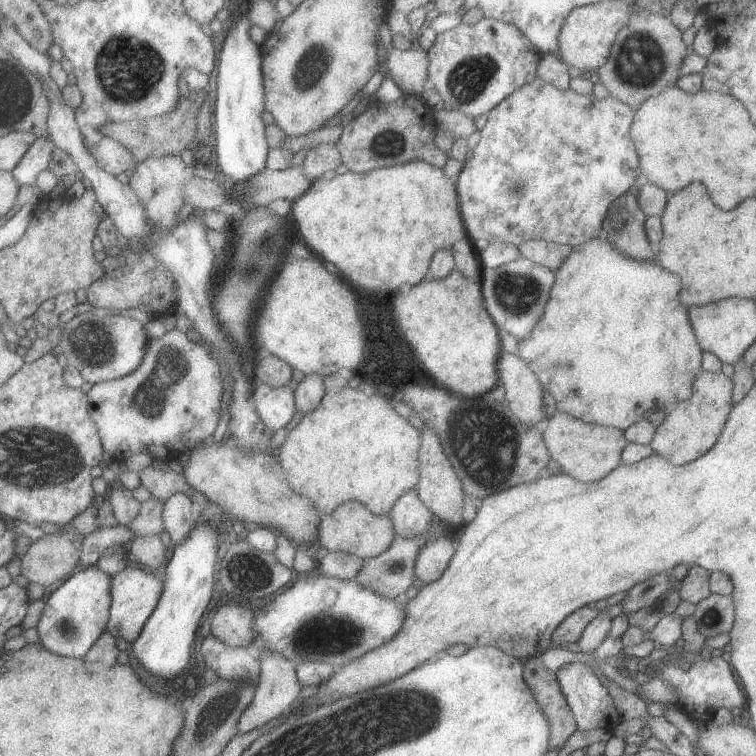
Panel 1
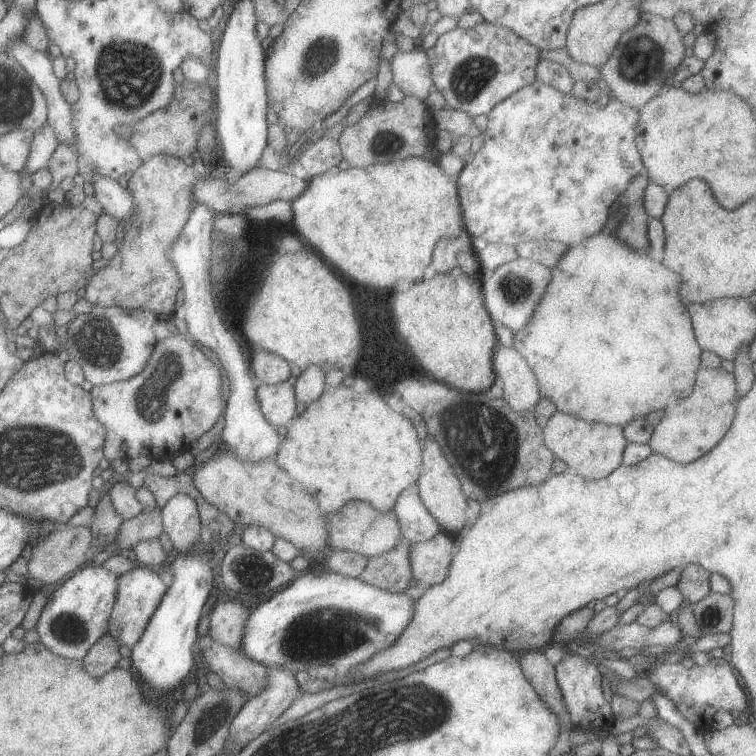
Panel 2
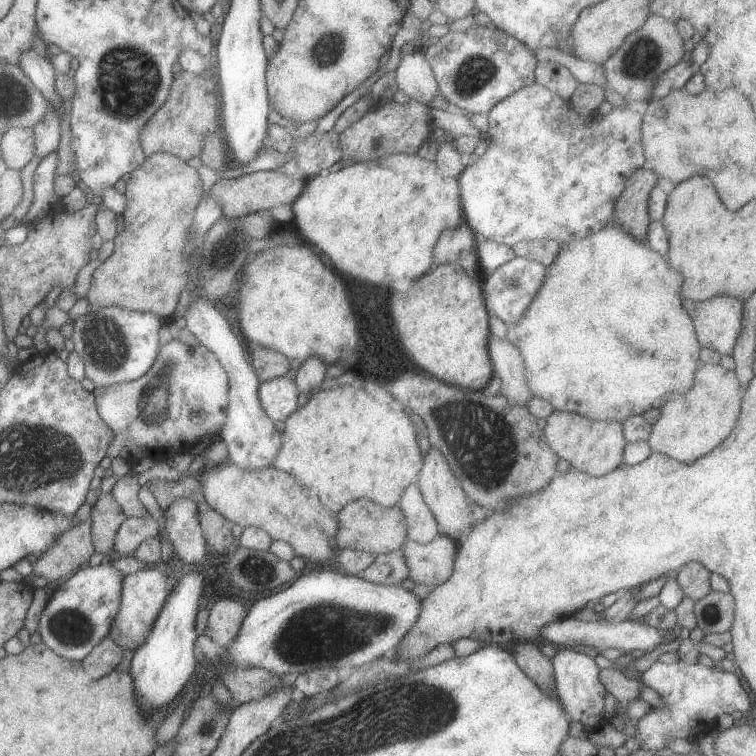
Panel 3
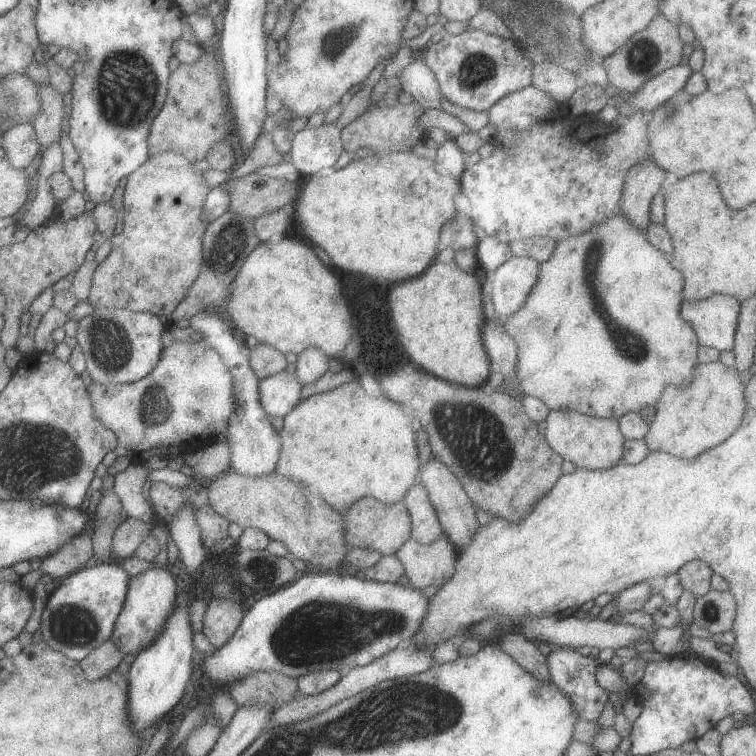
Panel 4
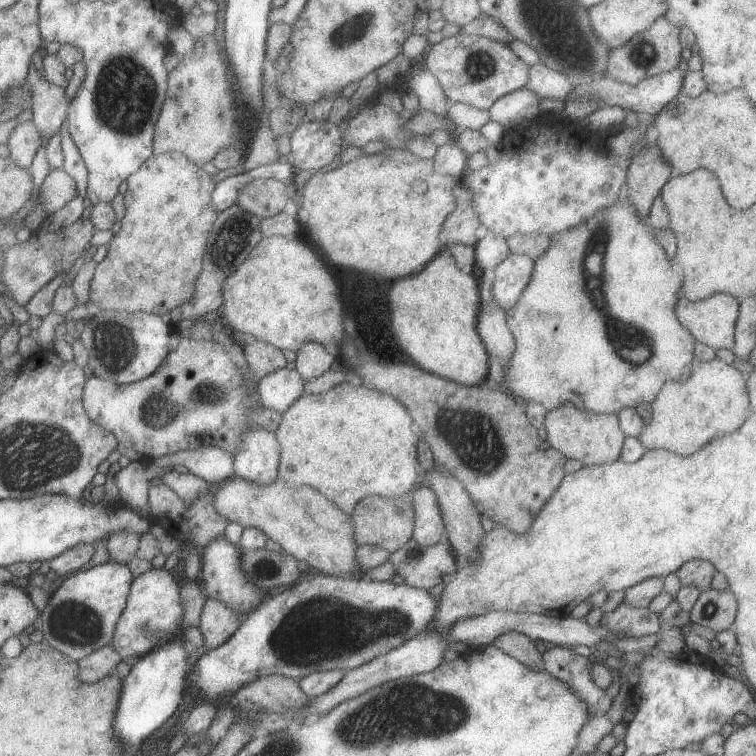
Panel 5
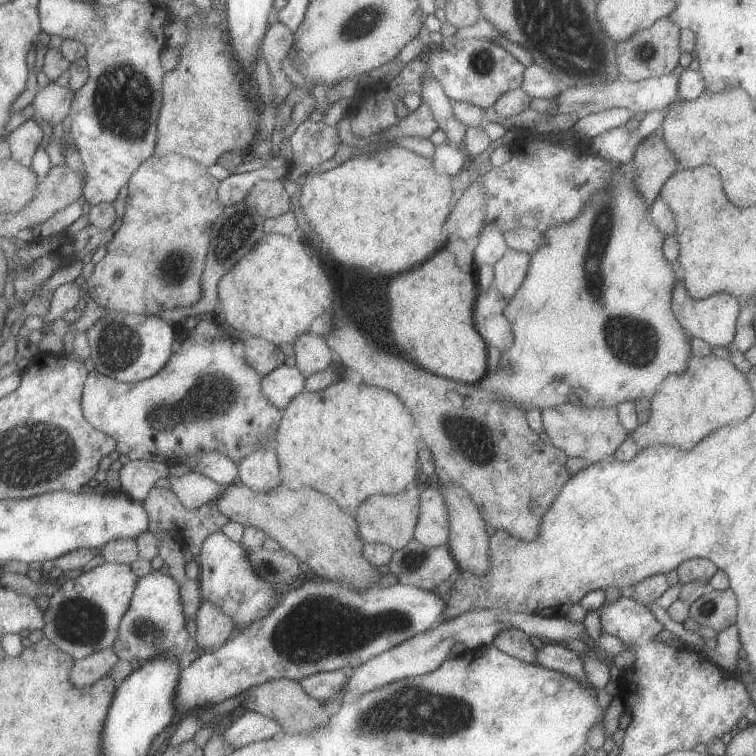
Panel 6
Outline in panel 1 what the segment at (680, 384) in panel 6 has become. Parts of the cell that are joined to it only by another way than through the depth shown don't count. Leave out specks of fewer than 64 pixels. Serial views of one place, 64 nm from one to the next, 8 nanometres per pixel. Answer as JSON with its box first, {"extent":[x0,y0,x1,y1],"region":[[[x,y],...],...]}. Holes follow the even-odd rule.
{"extent":[649,370,733,465],"region":[[[701,370],[694,379],[691,397],[673,406],[667,418],[655,428],[653,440],[649,442],[653,453],[673,465],[683,465],[700,458],[711,449],[723,430],[727,414],[733,406],[731,404],[732,391],[731,379],[725,374]]]}

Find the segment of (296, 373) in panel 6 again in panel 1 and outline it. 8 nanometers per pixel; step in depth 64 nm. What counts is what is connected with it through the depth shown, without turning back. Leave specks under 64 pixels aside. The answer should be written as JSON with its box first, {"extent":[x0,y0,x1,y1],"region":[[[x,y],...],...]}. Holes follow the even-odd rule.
{"extent":[254,383,297,432],"region":[[[262,383],[254,390],[255,408],[267,428],[273,432],[286,428],[297,412],[296,392],[289,386],[273,388]]]}

